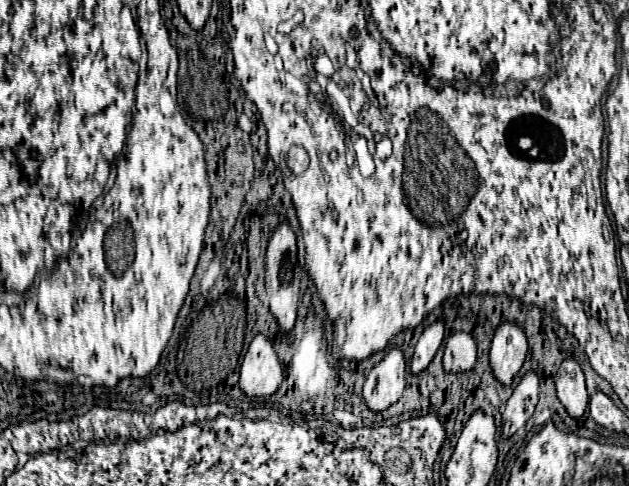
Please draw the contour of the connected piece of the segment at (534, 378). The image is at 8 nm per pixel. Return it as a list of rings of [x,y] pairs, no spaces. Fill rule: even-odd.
[[[531,370],[527,372],[517,388],[513,390],[511,398],[505,404],[503,412],[503,436],[513,436],[533,414],[537,406],[537,392],[539,392],[539,376]]]

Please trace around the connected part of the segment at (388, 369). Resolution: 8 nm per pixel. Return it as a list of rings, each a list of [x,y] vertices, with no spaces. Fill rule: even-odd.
[[[391,348],[387,356],[367,374],[363,384],[363,400],[373,412],[381,412],[395,404],[405,390],[405,358],[399,348]]]

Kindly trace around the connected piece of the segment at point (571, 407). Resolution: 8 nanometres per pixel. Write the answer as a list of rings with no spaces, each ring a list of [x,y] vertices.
[[[563,360],[557,376],[555,376],[555,386],[557,386],[557,396],[561,404],[567,408],[569,416],[581,418],[587,404],[589,404],[589,394],[585,390],[585,376],[577,360]]]

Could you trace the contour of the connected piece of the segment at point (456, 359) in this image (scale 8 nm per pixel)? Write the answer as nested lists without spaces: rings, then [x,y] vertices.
[[[455,332],[445,342],[445,354],[443,354],[443,366],[445,372],[465,372],[471,370],[477,362],[477,348],[467,332]]]

